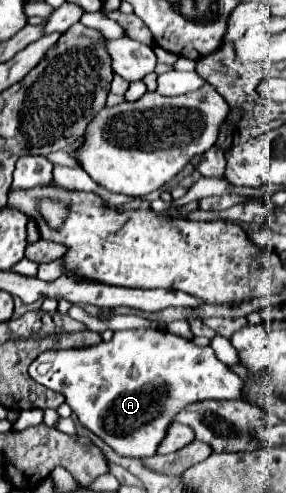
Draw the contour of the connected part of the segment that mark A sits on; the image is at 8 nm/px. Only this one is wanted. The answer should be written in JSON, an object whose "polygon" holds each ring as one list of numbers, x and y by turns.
{"polygon":[[118,330,110,342,100,342,84,348,46,350,30,366,30,378,50,390,62,392,66,404,78,416,80,424,102,438,116,454,146,458,158,452,160,442,166,438,174,416,188,404,198,400,232,400,240,398,242,378,222,364,210,346,196,346,192,340,180,338,166,330]]}

